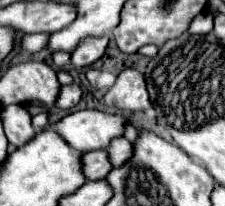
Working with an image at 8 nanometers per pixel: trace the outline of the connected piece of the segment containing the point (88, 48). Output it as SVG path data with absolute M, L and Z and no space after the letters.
M90 36L90 38L80 40L80 44L72 52L72 66L76 70L90 66L92 62L96 62L98 58L104 56L106 46L108 46L108 36L100 36L100 38Z

